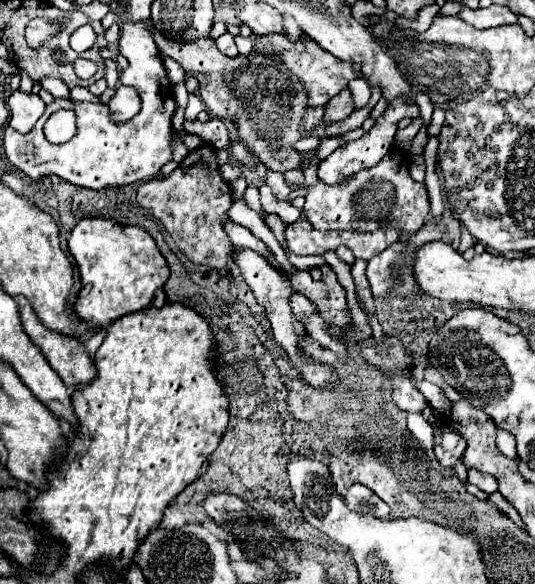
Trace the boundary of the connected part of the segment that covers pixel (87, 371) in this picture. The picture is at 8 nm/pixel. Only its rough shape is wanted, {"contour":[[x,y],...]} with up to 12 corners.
{"contour":[[18,297],[22,327],[66,385],[78,389],[96,371],[86,347],[48,329]]}

